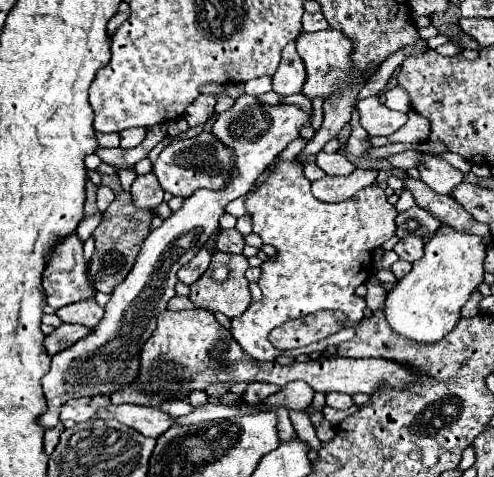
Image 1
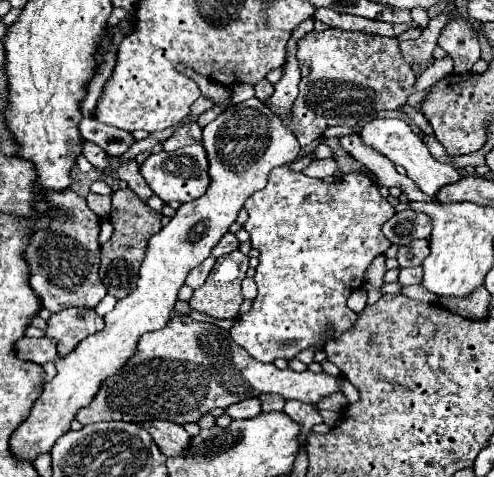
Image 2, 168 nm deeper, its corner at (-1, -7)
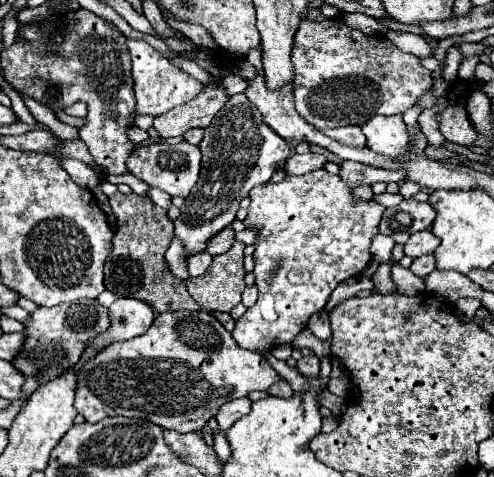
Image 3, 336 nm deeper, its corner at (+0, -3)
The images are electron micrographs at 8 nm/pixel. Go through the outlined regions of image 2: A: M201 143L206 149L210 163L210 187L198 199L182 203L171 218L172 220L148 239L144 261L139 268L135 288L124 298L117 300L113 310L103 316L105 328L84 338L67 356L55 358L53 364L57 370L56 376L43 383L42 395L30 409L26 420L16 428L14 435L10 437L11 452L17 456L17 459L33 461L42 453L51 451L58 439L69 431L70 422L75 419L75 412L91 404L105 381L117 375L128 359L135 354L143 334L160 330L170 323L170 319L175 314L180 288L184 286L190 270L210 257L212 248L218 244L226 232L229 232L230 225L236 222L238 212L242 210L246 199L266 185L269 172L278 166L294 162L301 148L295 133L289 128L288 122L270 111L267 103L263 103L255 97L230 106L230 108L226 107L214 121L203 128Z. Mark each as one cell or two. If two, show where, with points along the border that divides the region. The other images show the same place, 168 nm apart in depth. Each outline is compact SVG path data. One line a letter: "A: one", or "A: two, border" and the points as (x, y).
A: one

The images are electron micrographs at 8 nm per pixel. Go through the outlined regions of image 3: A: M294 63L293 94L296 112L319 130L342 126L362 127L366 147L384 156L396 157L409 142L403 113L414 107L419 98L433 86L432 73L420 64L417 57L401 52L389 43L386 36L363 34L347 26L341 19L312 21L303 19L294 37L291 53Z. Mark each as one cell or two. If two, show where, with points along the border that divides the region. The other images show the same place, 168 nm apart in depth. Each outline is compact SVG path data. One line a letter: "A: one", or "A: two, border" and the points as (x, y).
A: two, border (401, 115), (373, 115), (361, 126)

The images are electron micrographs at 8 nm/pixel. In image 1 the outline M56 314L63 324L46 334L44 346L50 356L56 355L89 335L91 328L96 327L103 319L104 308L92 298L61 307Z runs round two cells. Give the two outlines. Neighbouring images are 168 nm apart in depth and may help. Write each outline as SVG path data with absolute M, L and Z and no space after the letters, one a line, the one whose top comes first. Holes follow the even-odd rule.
M95 298L80 300L72 305L66 305L56 311L57 317L62 323L96 327L103 319L104 308L100 307Z
M63 323L55 328L53 332L46 334L44 339L45 350L49 352L50 356L56 355L56 353L69 348L69 346L89 335L89 332L91 332L90 327Z

